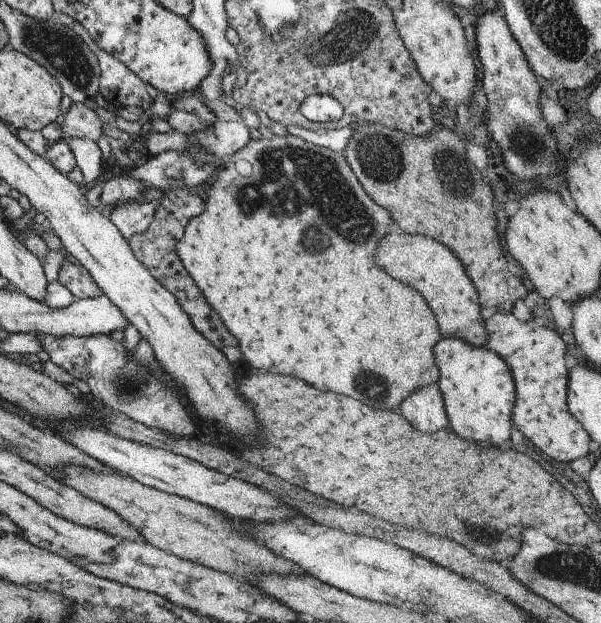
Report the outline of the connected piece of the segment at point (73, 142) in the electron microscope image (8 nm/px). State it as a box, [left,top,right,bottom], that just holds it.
[63,137,104,189]

